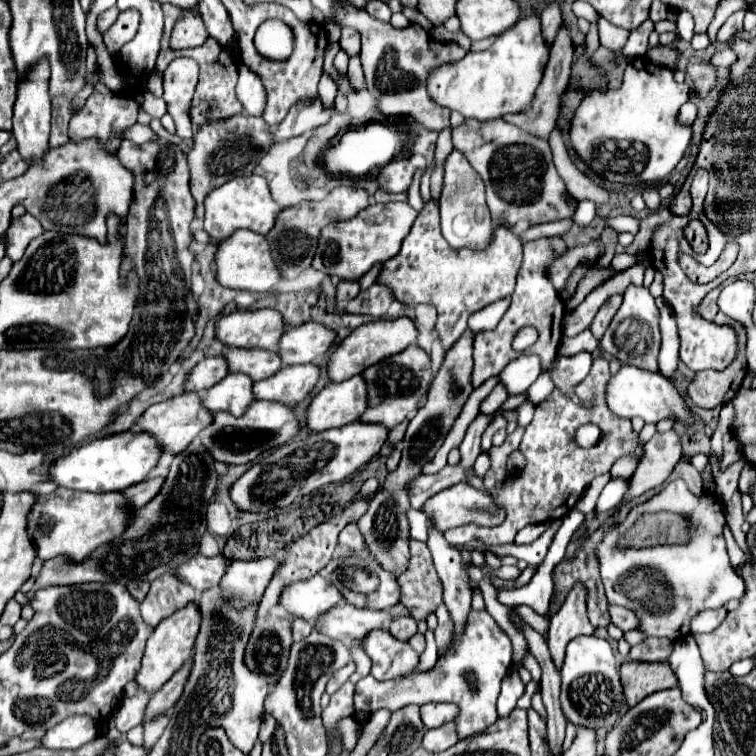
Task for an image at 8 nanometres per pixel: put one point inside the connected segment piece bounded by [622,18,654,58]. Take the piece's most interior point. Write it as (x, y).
(637, 43)

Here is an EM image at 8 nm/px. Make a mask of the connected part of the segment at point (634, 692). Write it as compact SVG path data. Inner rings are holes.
M624 662L620 680L628 706L636 706L646 696L678 686L678 680L666 662Z

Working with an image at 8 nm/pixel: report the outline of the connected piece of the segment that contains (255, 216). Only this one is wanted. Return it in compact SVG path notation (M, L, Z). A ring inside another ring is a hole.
M242 176L242 178L234 178L226 184L222 184L220 188L212 190L206 200L204 200L204 230L214 238L214 240L226 240L226 236L230 236L230 232L238 230L238 228L250 228L252 232L258 234L268 234L280 214L278 204L272 200L270 190L268 190L268 182L262 176Z

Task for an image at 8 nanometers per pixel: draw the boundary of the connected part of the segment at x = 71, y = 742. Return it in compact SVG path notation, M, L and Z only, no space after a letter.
M68 716L46 732L42 744L46 748L70 748L76 750L100 736L100 724L90 716Z

